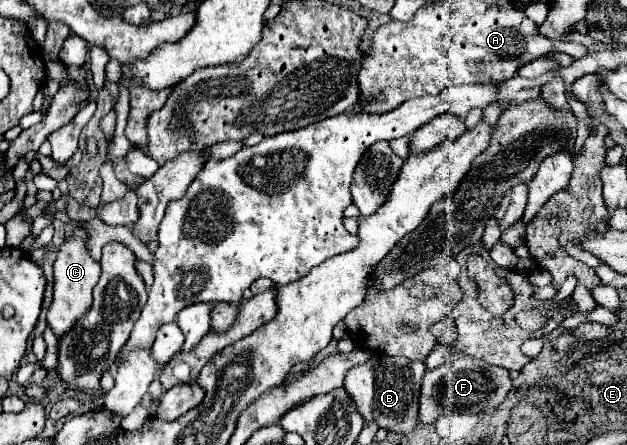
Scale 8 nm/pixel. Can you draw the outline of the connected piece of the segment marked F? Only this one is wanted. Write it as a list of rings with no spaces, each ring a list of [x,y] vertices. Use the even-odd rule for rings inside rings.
[[[455,356],[443,362],[435,370],[427,370],[423,376],[421,396],[419,396],[419,420],[423,424],[431,424],[435,418],[447,412],[471,412],[479,414],[487,408],[497,408],[511,388],[509,370],[491,366],[485,360],[471,358],[471,356]],[[445,370],[445,372],[443,372]]]

